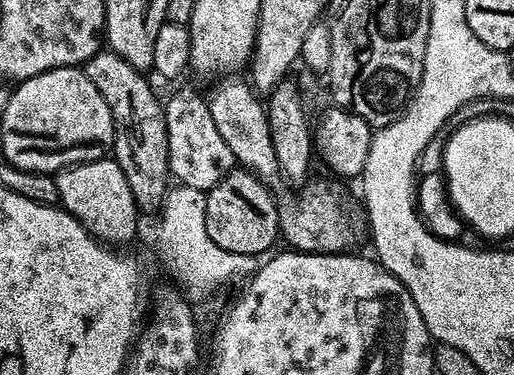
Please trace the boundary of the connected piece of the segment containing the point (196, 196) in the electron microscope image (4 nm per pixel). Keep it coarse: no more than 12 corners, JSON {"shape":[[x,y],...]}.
{"shape":[[175,184],[156,249],[192,305],[258,268],[208,235],[206,192]]}

